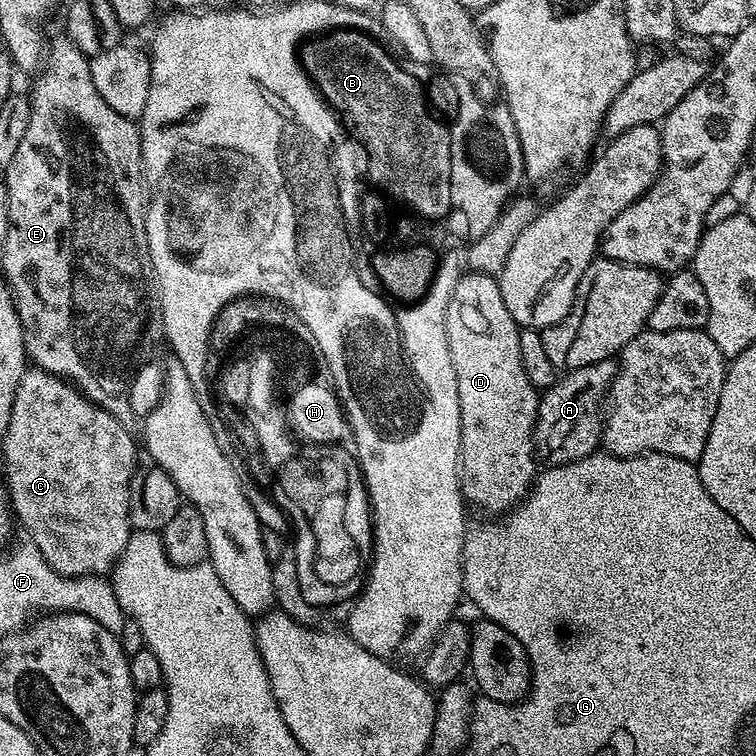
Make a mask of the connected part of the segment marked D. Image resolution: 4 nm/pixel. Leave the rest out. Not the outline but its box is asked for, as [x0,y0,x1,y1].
[446,271,540,514]

